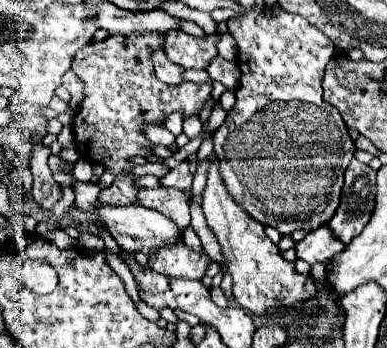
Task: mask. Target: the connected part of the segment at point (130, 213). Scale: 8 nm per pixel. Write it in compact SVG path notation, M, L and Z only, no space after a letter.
M99 200L95 202L95 212L85 212L81 208L77 208L75 204L69 208L69 216L75 224L103 224L105 230L115 238L115 242L127 250L127 252L137 252L141 250L143 254L153 254L159 246L165 246L165 244L175 244L181 240L181 234L179 234L179 228L175 226L173 220L169 220L167 216L163 216L161 212L157 210L149 210L149 208L143 208L139 204L131 204L131 206L125 206L125 208L113 208L109 204L101 204Z

